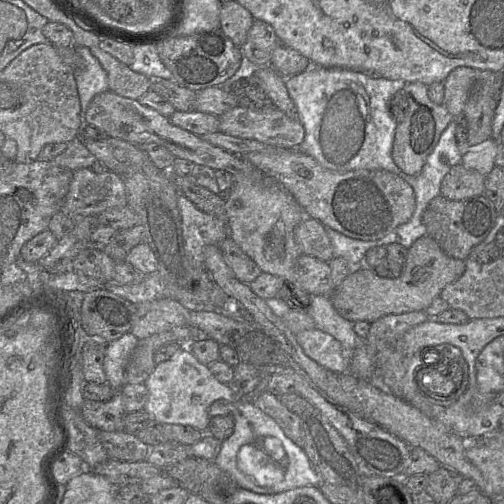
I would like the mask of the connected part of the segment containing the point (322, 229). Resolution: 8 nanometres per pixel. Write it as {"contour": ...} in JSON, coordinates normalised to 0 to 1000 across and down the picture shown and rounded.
{"contour":[[[607,431],[585,452],[583,466],[601,506],[647,520],[665,510],[649,450],[631,437]]]}

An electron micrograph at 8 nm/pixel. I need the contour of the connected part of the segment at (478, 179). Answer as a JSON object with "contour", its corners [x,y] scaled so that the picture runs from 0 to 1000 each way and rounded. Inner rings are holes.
{"contour":[[[915,325],[899,329],[879,351],[873,387],[899,399],[933,395],[960,383],[962,349]]]}

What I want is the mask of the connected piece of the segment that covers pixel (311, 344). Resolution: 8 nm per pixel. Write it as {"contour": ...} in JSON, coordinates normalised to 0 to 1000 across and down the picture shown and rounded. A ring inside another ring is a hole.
{"contour":[[[621,651],[585,665],[605,702],[643,730],[671,742],[692,738],[694,702],[657,665]]]}

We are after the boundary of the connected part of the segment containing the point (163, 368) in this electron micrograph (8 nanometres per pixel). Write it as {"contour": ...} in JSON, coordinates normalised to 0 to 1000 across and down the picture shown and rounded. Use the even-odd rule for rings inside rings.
{"contour":[[[361,688],[337,712],[312,722],[286,758],[294,776],[286,815],[312,841],[357,841],[411,859],[415,810],[431,794],[464,798],[468,768],[435,758],[415,726],[399,720],[373,688]]]}

